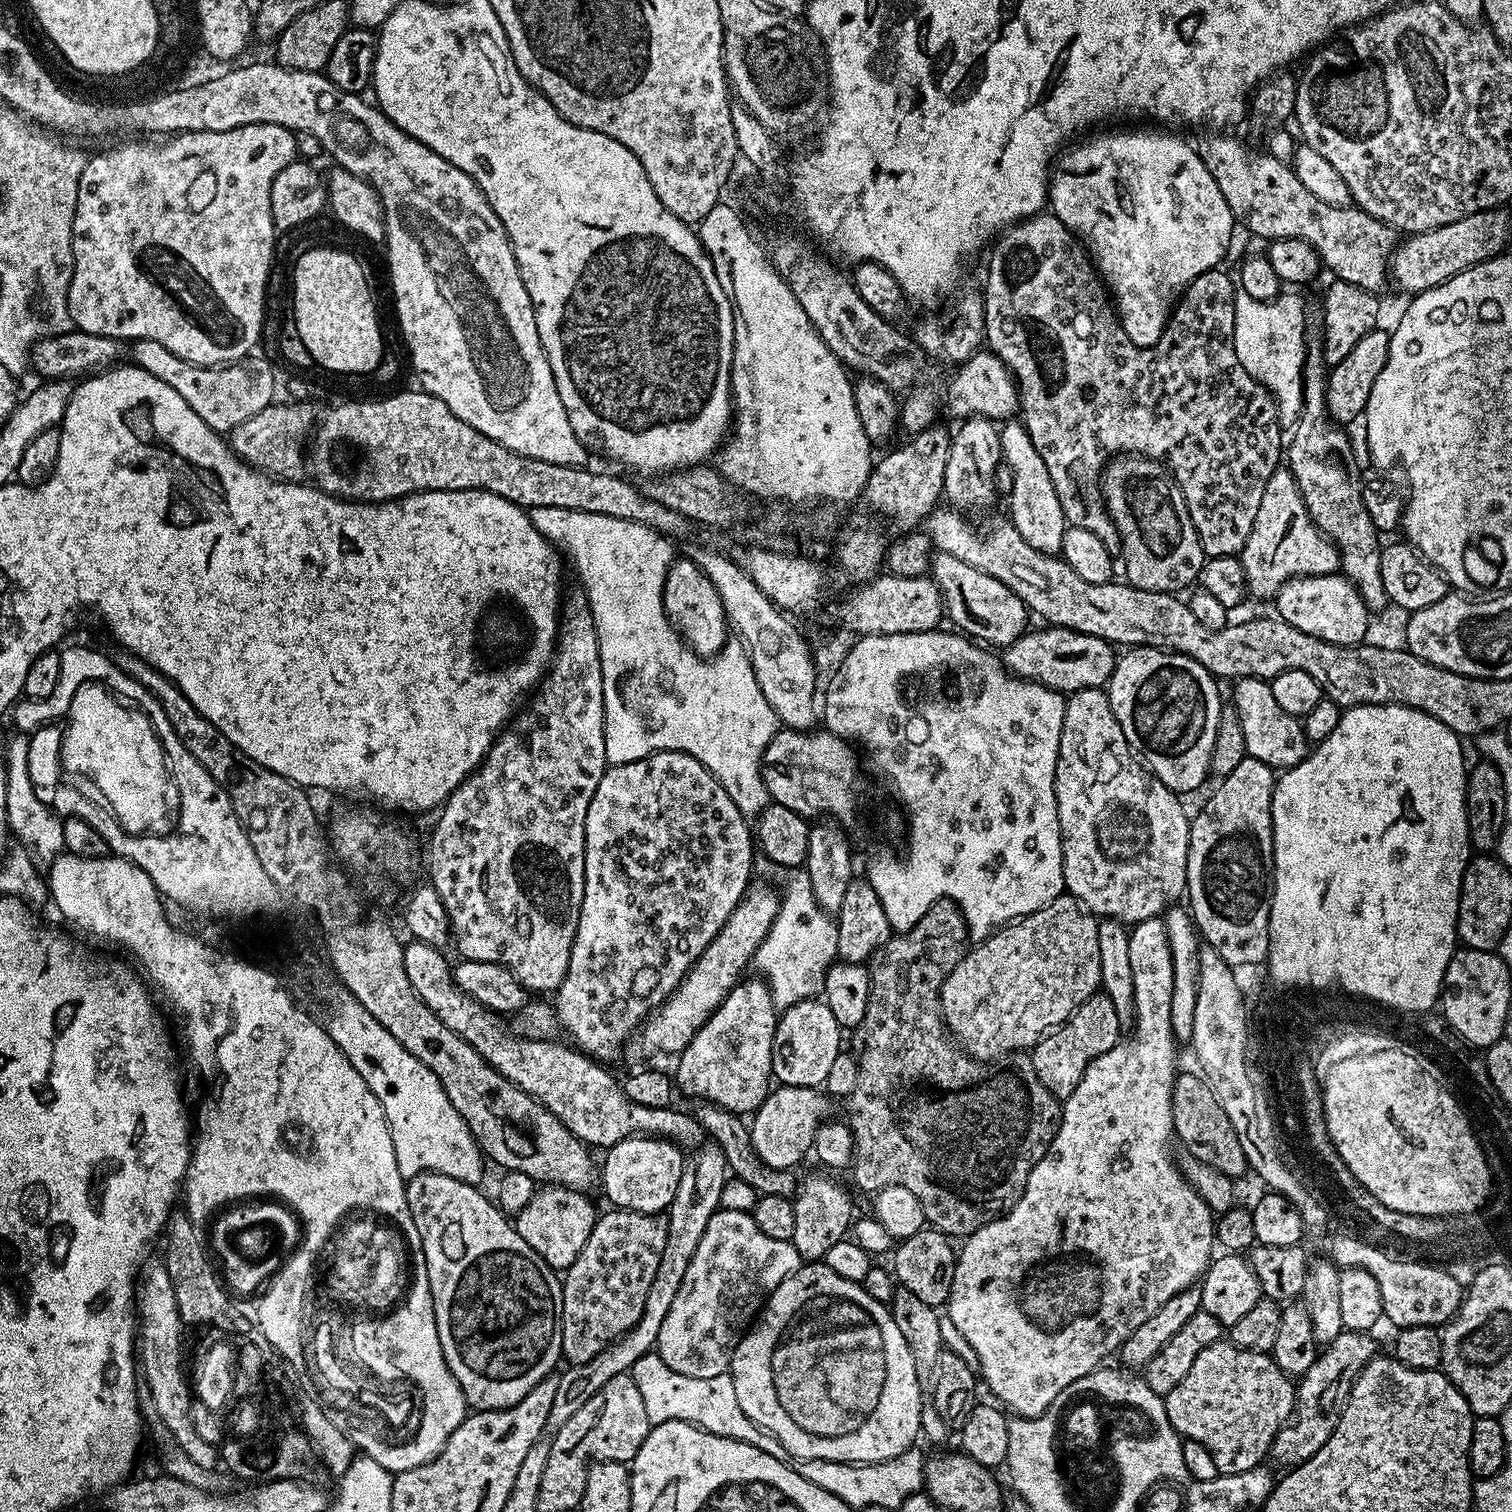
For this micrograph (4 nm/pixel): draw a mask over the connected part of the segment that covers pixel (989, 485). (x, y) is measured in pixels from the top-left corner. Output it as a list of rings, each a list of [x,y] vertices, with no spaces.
[[[972,414],[967,419],[957,432],[951,433],[952,445],[948,448],[946,458],[943,499],[956,510],[988,508],[998,500],[993,476],[1002,463],[1000,428],[986,416]]]

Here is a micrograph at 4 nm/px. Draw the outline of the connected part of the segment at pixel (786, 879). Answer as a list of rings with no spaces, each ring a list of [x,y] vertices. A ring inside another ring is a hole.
[[[790,868],[779,873],[780,880],[784,883],[780,909],[766,934],[764,941],[758,946],[754,957],[754,968],[766,981],[772,991],[772,1001],[777,1009],[783,1010],[794,1006],[803,1000],[813,999],[823,989],[824,975],[837,959],[836,955],[836,926],[831,915],[824,915],[820,911],[818,902],[812,898],[810,878],[804,868]]]

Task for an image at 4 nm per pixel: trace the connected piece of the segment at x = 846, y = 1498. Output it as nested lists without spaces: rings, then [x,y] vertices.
[[[658,1354],[638,1358],[638,1362],[634,1362],[630,1374],[638,1386],[638,1391],[642,1393],[642,1402],[646,1402],[646,1418],[649,1425],[655,1426],[662,1422],[681,1420],[687,1424],[695,1424],[696,1427],[703,1428],[705,1432],[713,1432],[716,1436],[725,1436],[731,1440],[741,1440],[744,1444],[753,1444],[758,1450],[786,1461],[794,1470],[794,1474],[802,1474],[802,1478],[806,1478],[806,1482],[814,1482],[814,1486],[822,1486],[822,1490],[834,1494],[841,1502],[848,1505],[849,1509],[859,1510],[862,1506],[890,1506],[893,1510],[899,1510],[902,1502],[906,1502],[906,1498],[910,1498],[914,1493],[923,1489],[926,1456],[925,1453],[919,1452],[919,1447],[913,1446],[894,1458],[883,1460],[880,1464],[854,1465],[835,1464],[829,1460],[803,1460],[797,1456],[789,1456],[786,1446],[782,1446],[782,1442],[778,1442],[750,1418],[746,1418],[742,1406],[738,1406],[731,1375],[725,1374],[714,1378],[686,1378],[682,1374],[670,1370],[670,1366],[666,1366],[666,1362],[662,1362],[662,1358]]]

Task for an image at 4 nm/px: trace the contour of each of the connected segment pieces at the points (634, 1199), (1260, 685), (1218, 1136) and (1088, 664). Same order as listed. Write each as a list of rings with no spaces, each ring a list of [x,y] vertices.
[[[632,1136],[628,1140],[618,1142],[613,1148],[607,1149],[608,1156],[602,1160],[602,1188],[604,1196],[613,1209],[624,1209],[632,1212],[643,1212],[646,1215],[663,1213],[671,1204],[678,1190],[678,1178],[682,1178],[685,1153],[671,1140],[662,1140],[654,1136]]]
[[[1245,676],[1235,681],[1231,707],[1242,728],[1242,738],[1246,738],[1249,756],[1266,762],[1273,770],[1287,770],[1298,766],[1308,756],[1310,742],[1304,736],[1303,723],[1297,717],[1286,714],[1278,702],[1274,702],[1274,690],[1267,680],[1255,680]]]
[[[1181,1071],[1172,1083],[1172,1130],[1175,1139],[1178,1144],[1180,1140],[1181,1146],[1193,1156],[1191,1159],[1195,1163],[1204,1164],[1213,1171],[1220,1172],[1223,1176],[1236,1178],[1236,1176],[1242,1175],[1244,1167],[1249,1167],[1250,1164],[1248,1157],[1244,1155],[1242,1140],[1236,1136],[1232,1120],[1226,1114],[1226,1110],[1222,1110],[1222,1106],[1218,1106],[1218,1098],[1214,1098],[1214,1090],[1210,1090],[1207,1080],[1203,1075],[1193,1072]]]
[[[1044,626],[1041,632],[1029,631],[1003,649],[1002,663],[1021,680],[1031,680],[1061,694],[1071,694],[1083,688],[1101,688],[1107,685],[1116,668],[1118,652],[1108,641],[1076,632],[1073,628]]]

